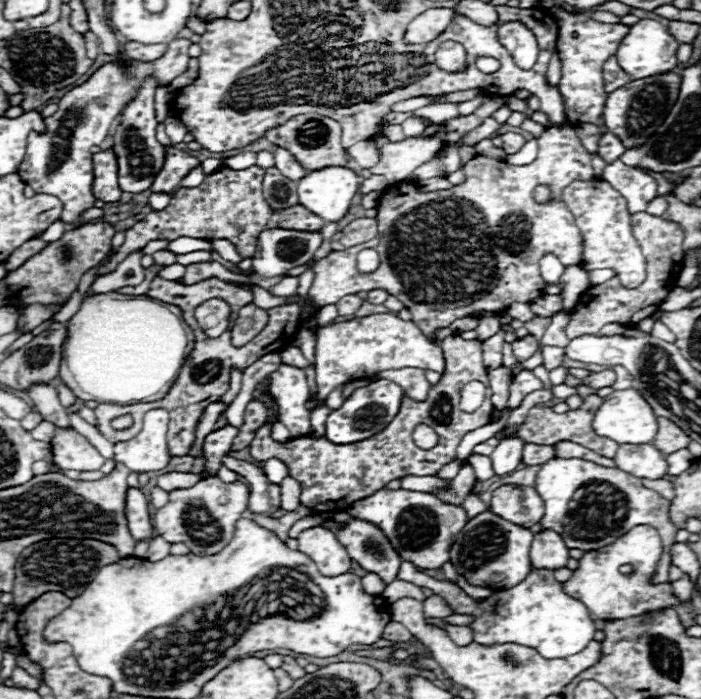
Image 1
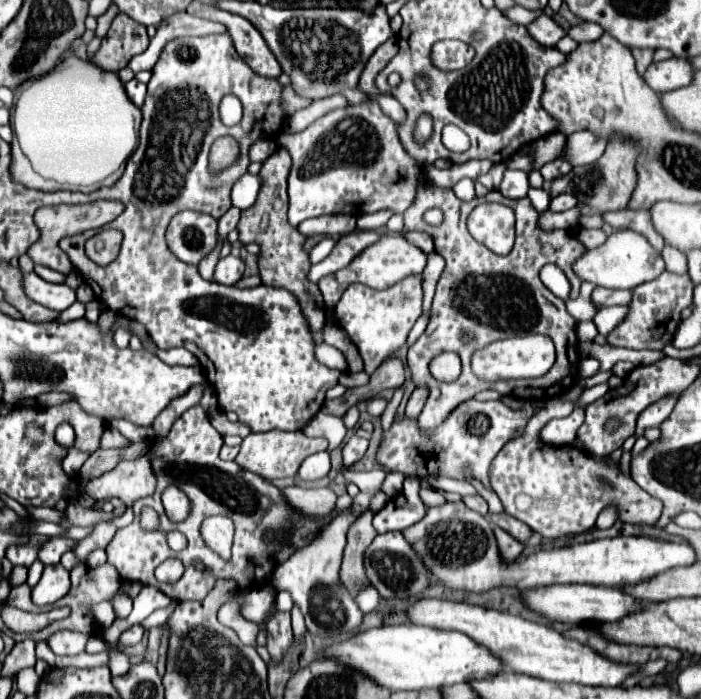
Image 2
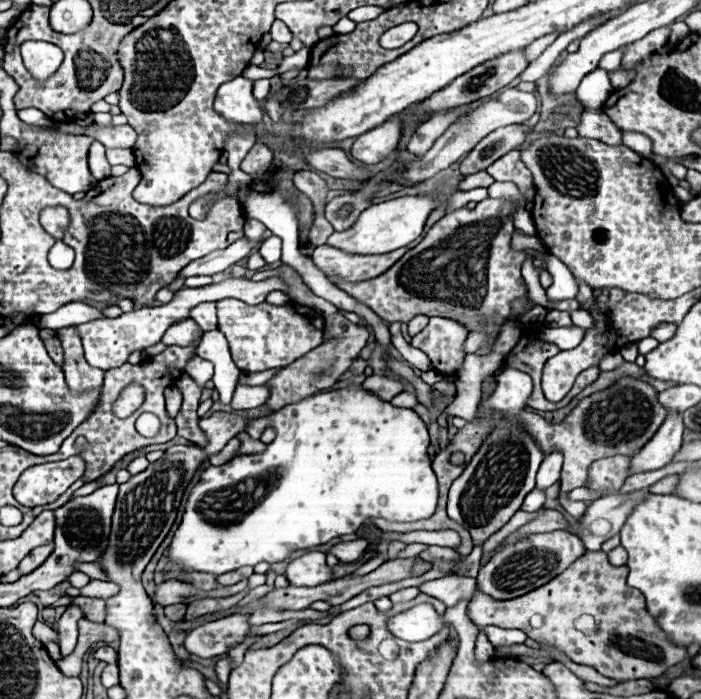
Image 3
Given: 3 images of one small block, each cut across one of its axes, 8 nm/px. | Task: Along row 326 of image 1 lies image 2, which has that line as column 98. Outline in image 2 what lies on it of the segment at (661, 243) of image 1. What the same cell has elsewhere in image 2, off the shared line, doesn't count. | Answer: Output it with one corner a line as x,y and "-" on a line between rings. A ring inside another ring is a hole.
104,564
104,566
98,566
98,568
76,566
76,568
70,572
70,578
72,578
72,588
70,588
70,592
60,600
60,606
70,606
70,608
72,608
70,618
66,618
66,620
56,620
56,622
48,624
44,630
32,632
30,638
34,638
34,640
48,640
50,634
54,634
54,632
58,632
58,630
64,630
64,628
94,634
96,622
94,622
94,616
92,616
92,604
112,598
114,590
120,588
120,574
118,574
118,570
116,570
114,566
110,566
110,564

